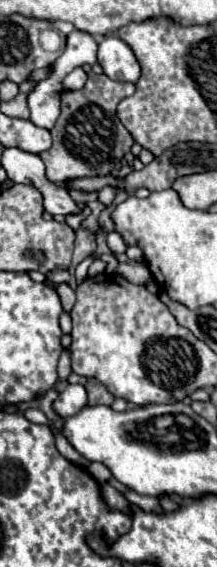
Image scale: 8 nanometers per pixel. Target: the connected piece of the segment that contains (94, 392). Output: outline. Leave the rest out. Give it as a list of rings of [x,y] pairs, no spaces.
[[[71,374],[69,376],[69,382],[77,382],[77,384],[83,384],[87,394],[89,394],[89,406],[97,406],[97,404],[105,404],[105,406],[111,406],[113,402],[113,396],[105,390],[103,384],[99,384],[95,378],[83,378],[83,376],[77,376],[77,374]]]

